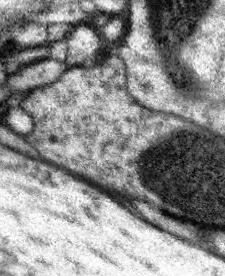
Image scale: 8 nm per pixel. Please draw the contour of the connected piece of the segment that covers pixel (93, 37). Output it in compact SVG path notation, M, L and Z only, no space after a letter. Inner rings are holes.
M84 24L71 27L66 42L68 58L65 63L68 68L80 67L86 58L94 57L104 47L99 30Z

